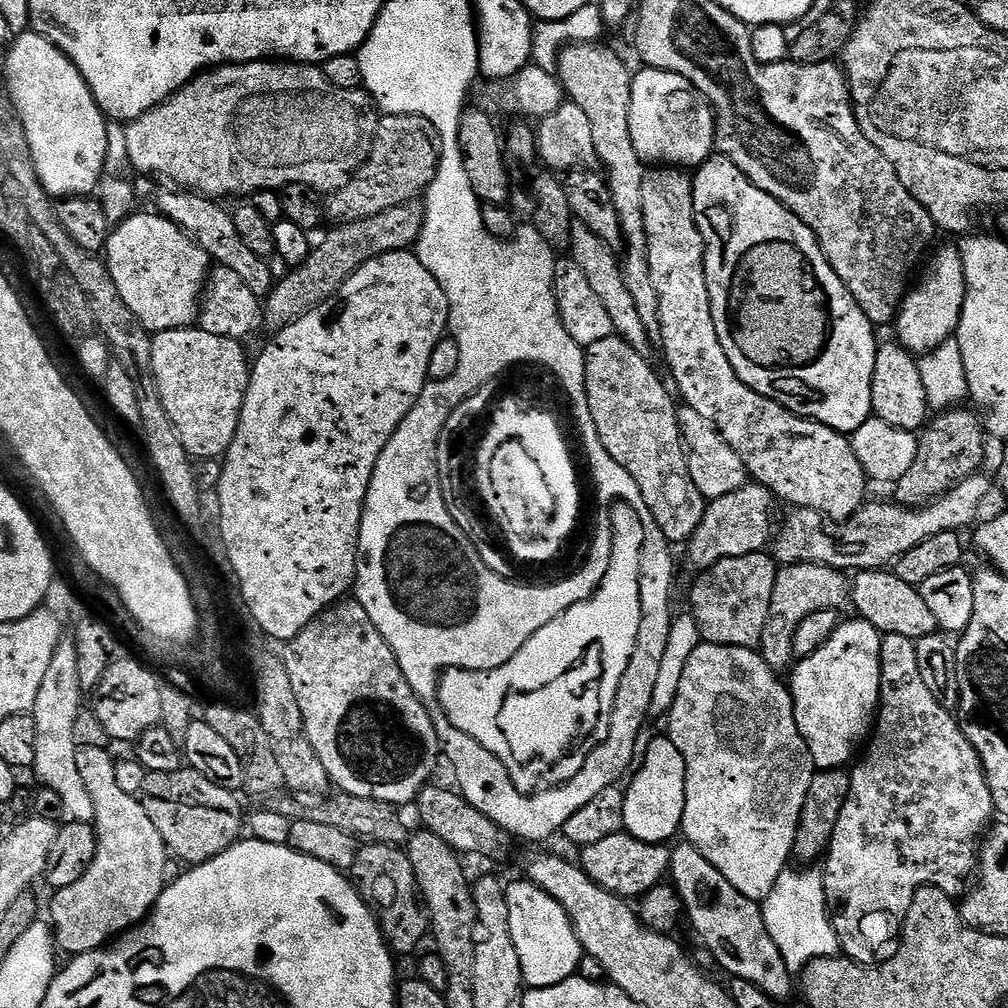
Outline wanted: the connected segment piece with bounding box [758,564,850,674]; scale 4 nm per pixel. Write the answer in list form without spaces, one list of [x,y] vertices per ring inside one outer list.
[[[785,564],[779,569],[774,592],[770,599],[769,617],[766,618],[765,630],[758,651],[773,672],[780,674],[791,669],[794,664],[794,630],[798,630],[798,622],[814,614],[814,610],[827,608],[839,609],[840,603],[850,596],[850,580],[841,569],[827,568],[821,564]]]

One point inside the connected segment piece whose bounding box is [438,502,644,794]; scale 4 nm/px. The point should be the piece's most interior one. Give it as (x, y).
(540, 713)

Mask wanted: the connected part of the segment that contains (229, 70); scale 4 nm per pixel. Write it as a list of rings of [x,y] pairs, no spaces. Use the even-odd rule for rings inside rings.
[[[255,60],[249,64],[222,64],[209,68],[203,74],[195,76],[186,86],[182,86],[168,100],[163,100],[146,114],[127,125],[122,134],[126,138],[128,151],[127,163],[133,164],[140,172],[146,175],[161,176],[164,180],[173,180],[173,185],[189,192],[199,192],[201,196],[209,198],[224,198],[220,196],[240,196],[236,198],[251,197],[254,192],[262,190],[282,189],[287,184],[305,184],[316,189],[321,194],[331,194],[340,189],[368,159],[368,151],[376,139],[376,122],[378,109],[376,101],[368,95],[367,91],[355,88],[354,90],[338,90],[338,86],[330,86],[326,82],[326,74],[319,67],[310,64],[297,64],[295,62],[277,62],[276,60]]]

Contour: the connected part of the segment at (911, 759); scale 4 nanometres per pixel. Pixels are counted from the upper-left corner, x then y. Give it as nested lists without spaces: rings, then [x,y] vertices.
[[[902,634],[884,636],[880,642],[880,706],[876,713],[870,739],[867,741],[863,752],[859,759],[855,761],[855,764],[857,763],[856,769],[851,769],[850,794],[842,806],[842,814],[838,814],[838,826],[834,826],[832,840],[829,842],[827,853],[823,857],[822,875],[824,877],[824,890],[828,893],[829,901],[834,905],[832,928],[836,932],[841,949],[857,964],[871,965],[873,963],[872,952],[886,947],[891,940],[893,943],[897,939],[898,929],[901,927],[904,916],[910,910],[910,902],[914,902],[914,894],[917,890],[926,887],[937,888],[953,898],[959,897],[965,891],[964,883],[967,882],[968,875],[971,872],[973,875],[978,864],[977,841],[983,837],[986,829],[993,823],[994,805],[984,767],[974,750],[974,746],[970,746],[970,742],[962,734],[955,715],[945,708],[938,698],[934,698],[934,694],[930,694],[926,682],[922,682],[922,670],[918,670],[916,641],[910,638],[902,638]]]

